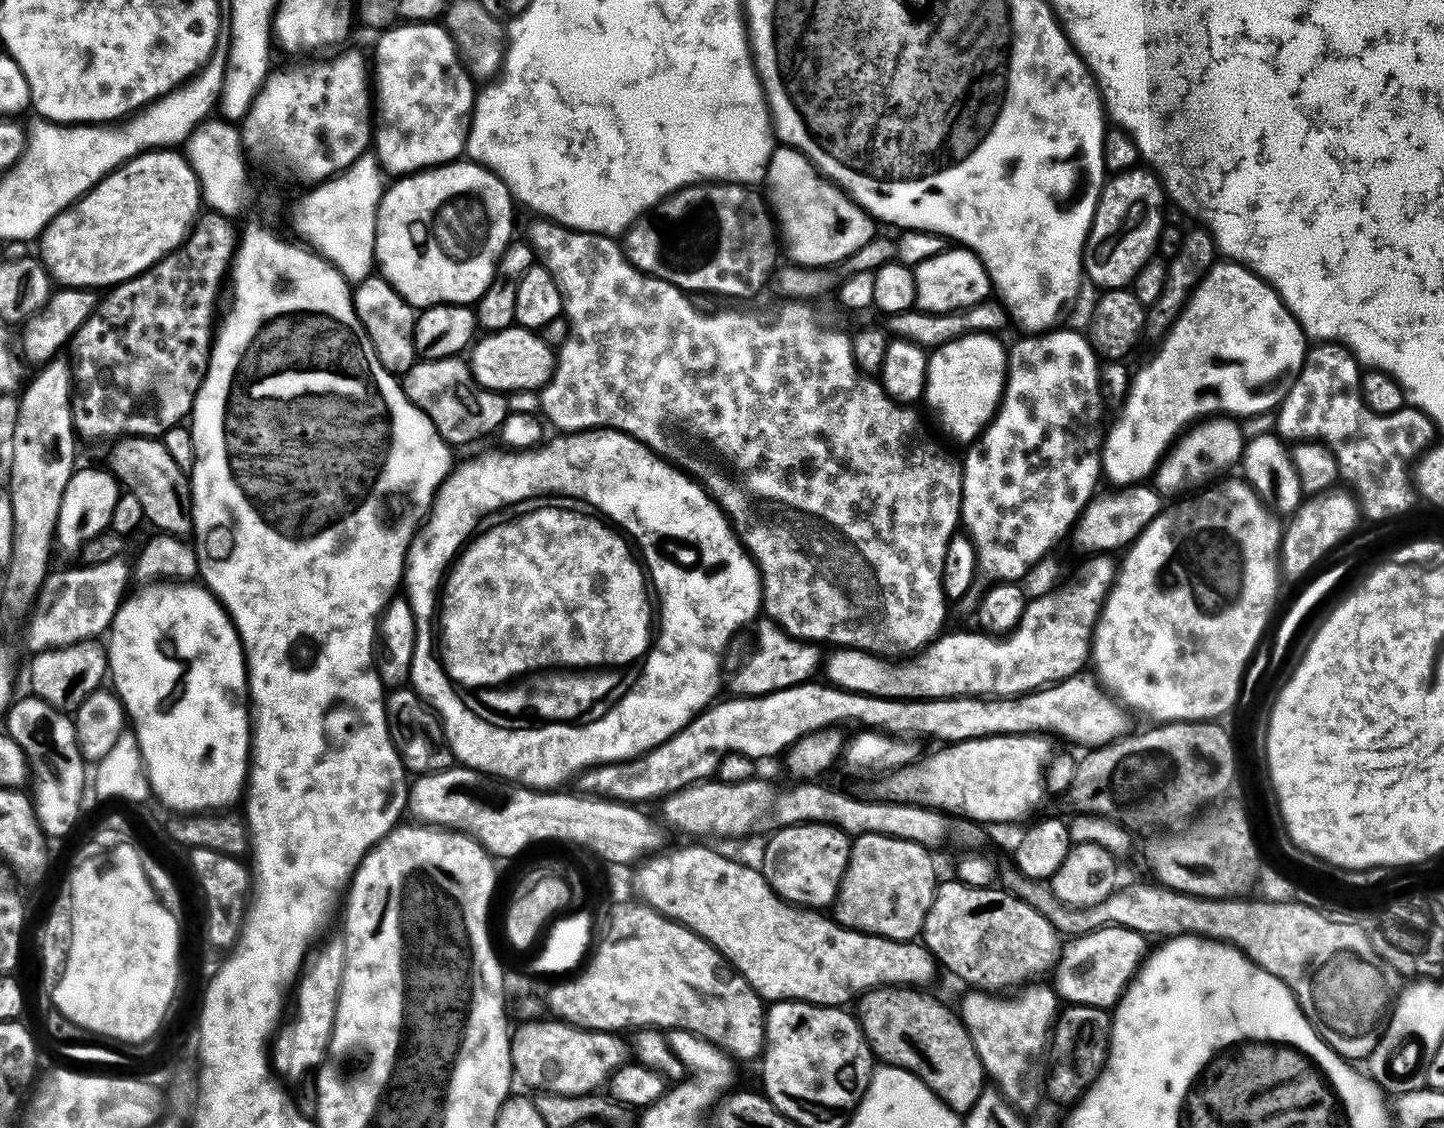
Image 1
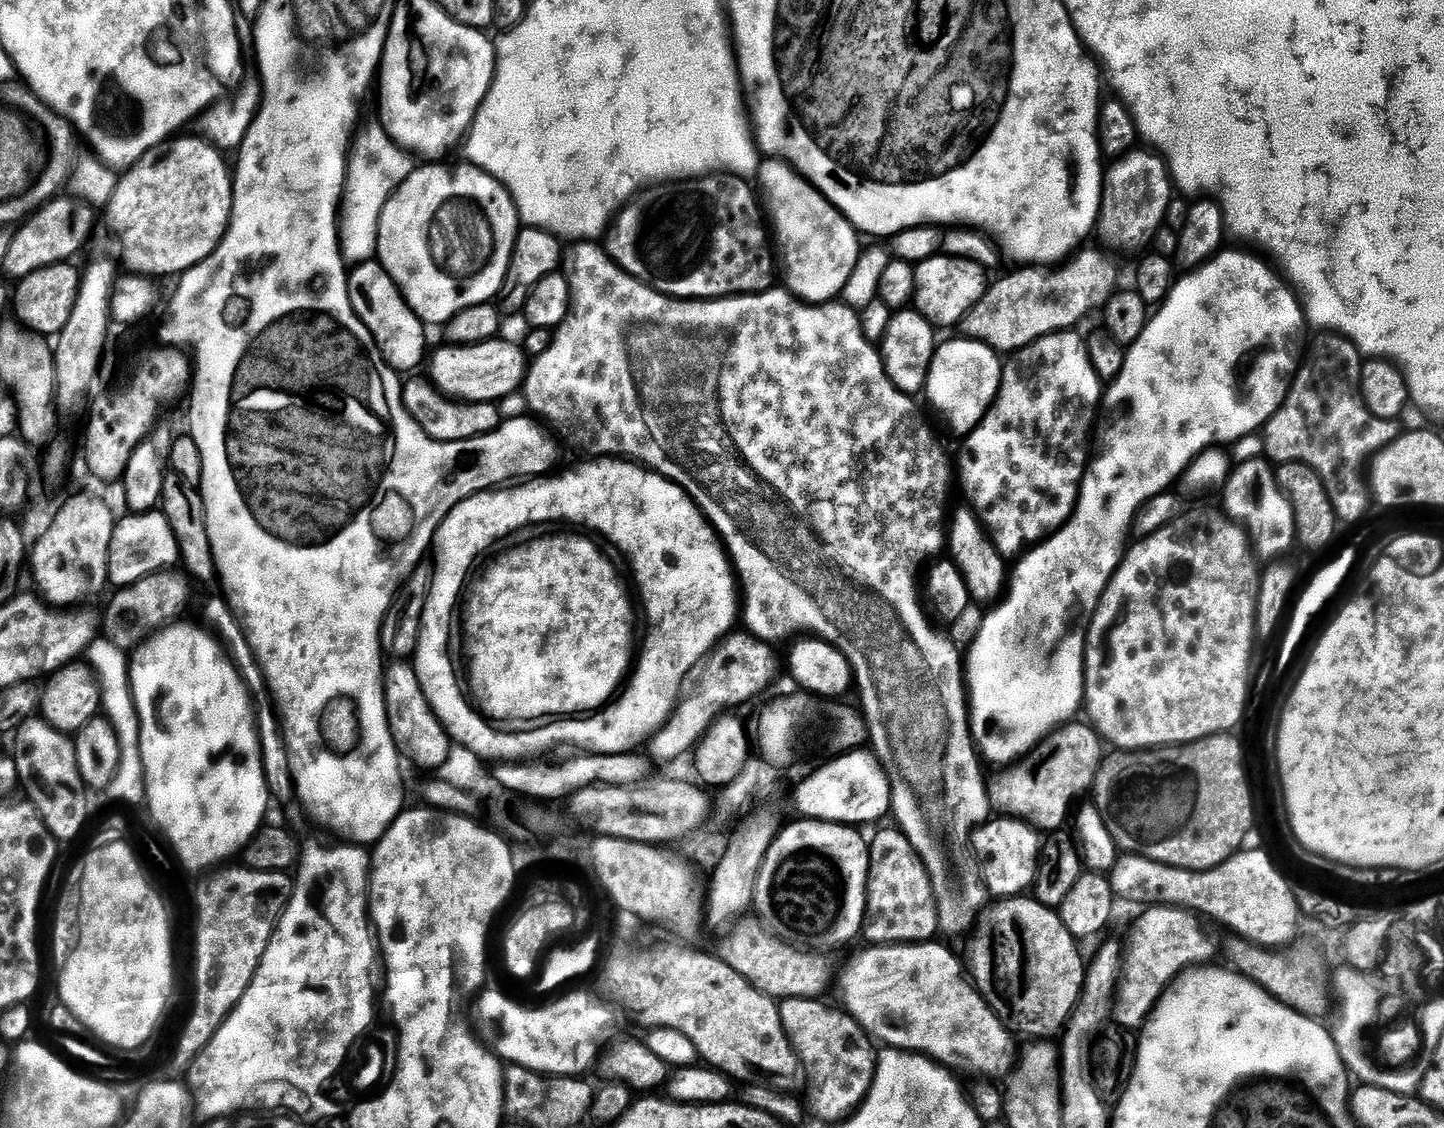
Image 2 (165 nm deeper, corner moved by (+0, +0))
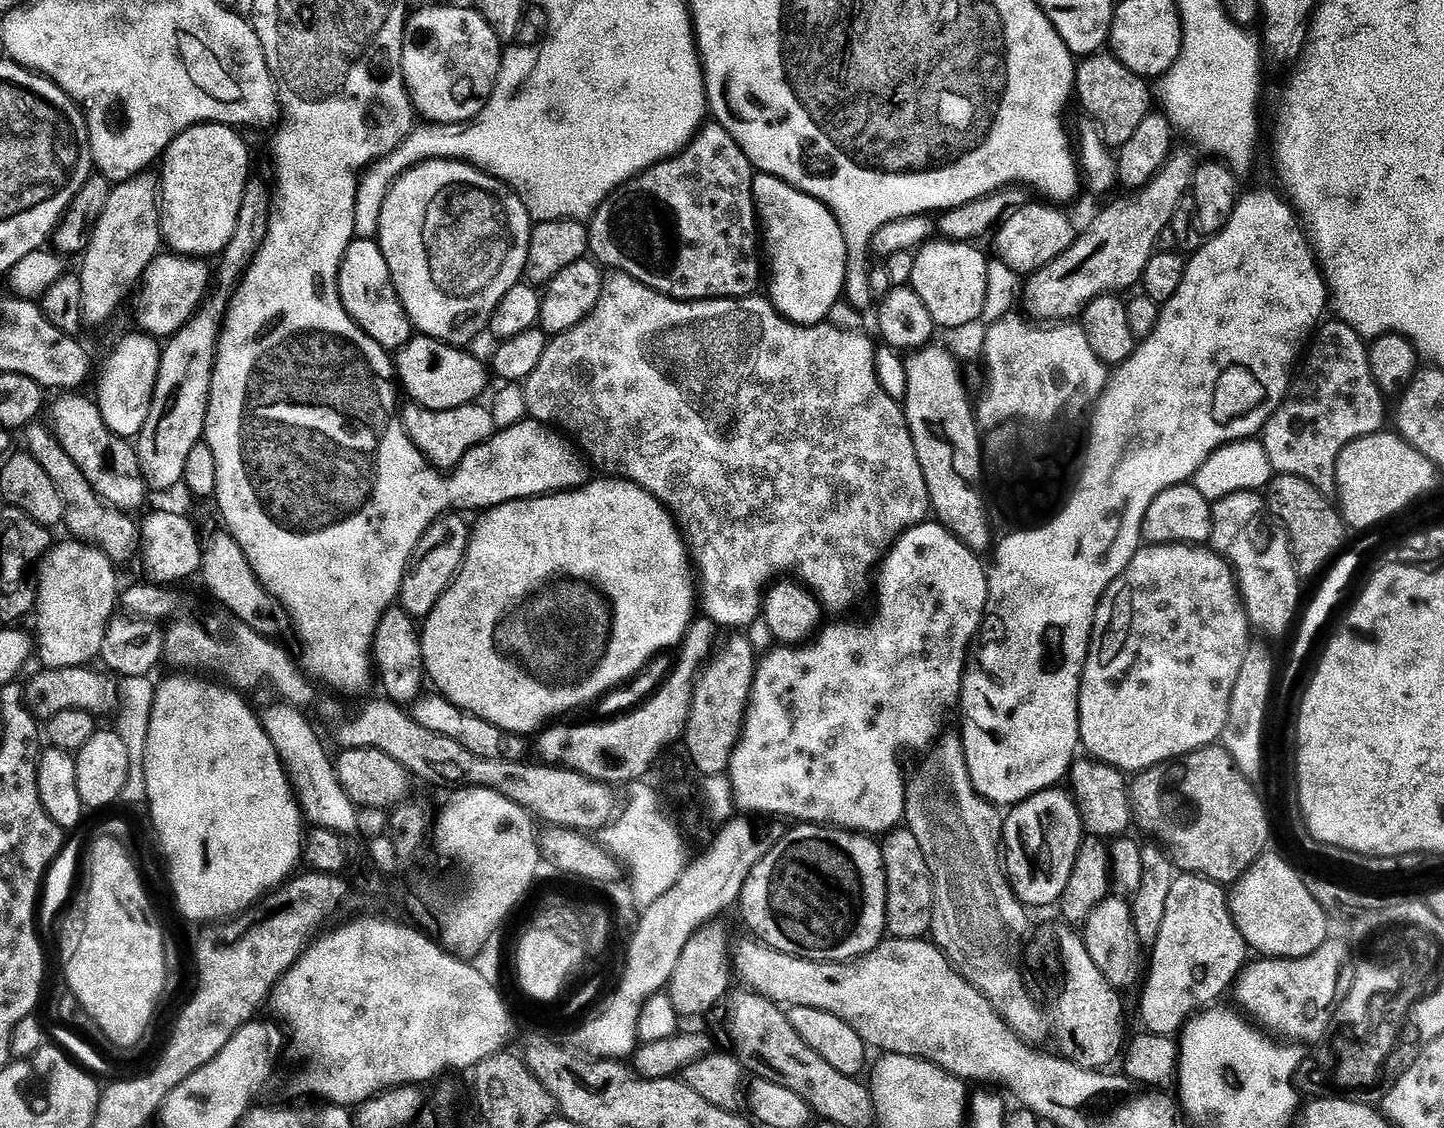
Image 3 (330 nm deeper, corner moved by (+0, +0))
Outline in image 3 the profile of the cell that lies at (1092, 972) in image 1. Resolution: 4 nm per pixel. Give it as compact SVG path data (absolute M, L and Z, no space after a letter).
M1180 874L1170 886L1170 898L1166 898L1166 918L1156 943L1151 945L1152 965L1148 968L1148 981L1140 996L1140 1020L1149 1033L1175 1037L1193 1016L1215 1005L1219 1001L1216 999L1237 983L1240 973L1249 963L1250 949L1235 925L1229 897L1221 885L1205 880L1203 876Z

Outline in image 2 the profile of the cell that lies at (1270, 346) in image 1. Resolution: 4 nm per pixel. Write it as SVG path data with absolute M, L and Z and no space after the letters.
M1239 254L1224 255L1213 256L1207 264L1201 264L1195 270L1189 271L1192 272L1189 276L1181 275L1172 285L1172 293L1165 298L1163 304L1155 309L1146 330L1142 330L1142 334L1125 351L1122 370L1116 375L1116 379L1107 385L1102 397L1103 407L1116 412L1116 417L1113 418L1112 425L1109 426L1108 433L1104 436L1104 453L1097 460L1095 457L1089 463L1088 470L1084 473L1084 479L1080 481L1076 509L1072 511L1063 526L1057 528L1043 542L1029 547L1015 561L1015 563L1017 562L1016 569L1013 572L1011 569L1010 579L1007 581L1002 599L992 606L997 606L997 608L992 608L985 614L984 621L981 622L980 629L977 630L968 652L966 648L966 659L963 661L962 667L966 681L972 738L979 755L987 763L989 760L992 764L1004 764L1000 766L1015 765L1035 752L1057 729L1063 728L1065 724L1077 719L1076 711L1079 708L1081 711L1084 704L1084 647L1088 641L1088 627L1092 625L1092 616L1100 605L1102 594L1108 588L1112 576L1120 569L1120 563L1124 561L1126 545L1129 543L1128 531L1130 533L1133 531L1136 517L1140 515L1140 509L1160 493L1169 491L1173 487L1172 483L1175 480L1177 483L1183 477L1184 471L1207 448L1229 446L1228 444L1250 435L1251 432L1259 433L1268 423L1269 418L1284 404L1284 399L1288 396L1292 377L1298 368L1298 360L1292 357L1292 340L1298 339L1304 332L1305 305L1302 303L1301 297L1283 279L1280 281L1276 277L1277 269L1275 267L1273 267L1274 269L1267 268L1260 261L1259 255L1253 254L1249 260L1244 260Z

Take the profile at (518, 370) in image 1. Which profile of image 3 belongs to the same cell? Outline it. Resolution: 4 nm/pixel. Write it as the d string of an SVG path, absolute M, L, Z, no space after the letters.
M417 335L415 338L408 341L408 345L405 348L399 349L398 355L400 356L396 360L396 368L400 371L400 380L399 383L402 385L404 383L404 388L406 391L409 392L411 399L415 401L415 403L422 405L424 408L429 408L430 410L454 410L458 406L466 406L467 404L474 404L477 403L481 399L480 395L483 394L484 391L488 388L488 376L490 377L489 369L486 367L485 361L484 364L482 361L479 360L476 356L471 356L468 353L468 350L465 350L463 347L460 346L453 346L451 344L444 344L440 340L431 340L429 336L422 336Z

